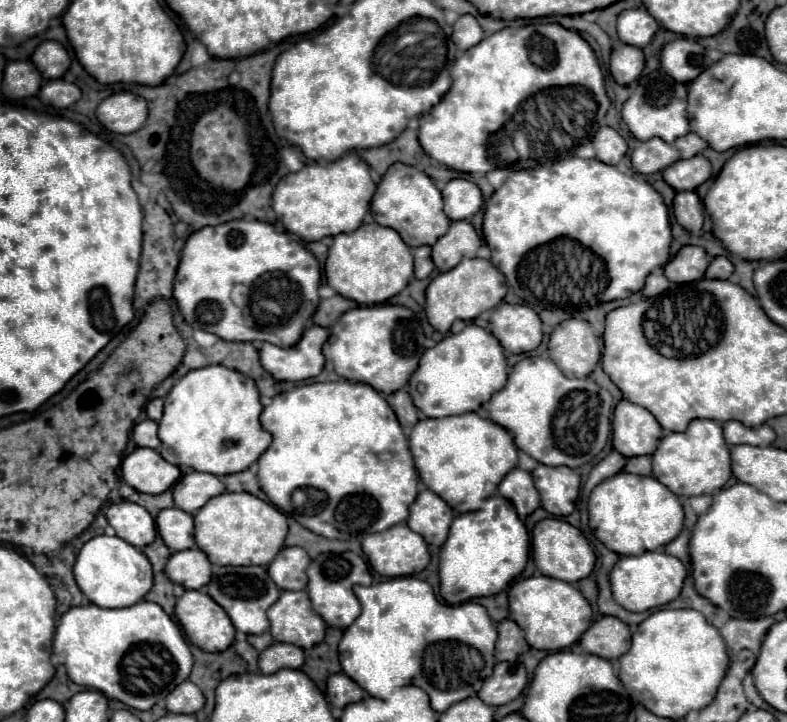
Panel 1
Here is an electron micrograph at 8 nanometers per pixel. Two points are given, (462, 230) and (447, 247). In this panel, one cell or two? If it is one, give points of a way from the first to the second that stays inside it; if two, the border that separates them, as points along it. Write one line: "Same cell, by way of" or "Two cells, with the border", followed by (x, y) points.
Same cell, by way of (451, 236)

